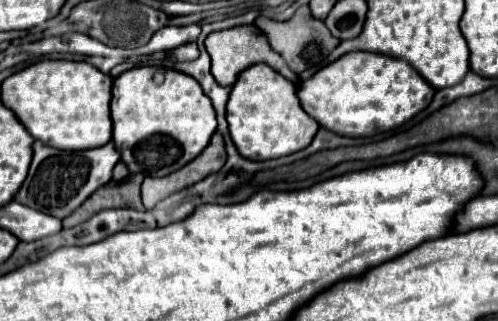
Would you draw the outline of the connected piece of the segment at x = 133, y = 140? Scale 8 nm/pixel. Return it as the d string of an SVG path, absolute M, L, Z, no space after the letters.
M135 67L113 81L113 143L131 173L165 177L193 161L215 133L215 109L199 83L175 69Z

